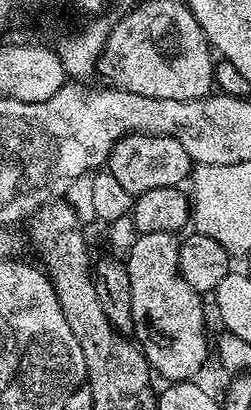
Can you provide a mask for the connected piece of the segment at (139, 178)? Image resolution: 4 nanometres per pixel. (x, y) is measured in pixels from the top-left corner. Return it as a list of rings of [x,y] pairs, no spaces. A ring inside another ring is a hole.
[[[129,133],[112,148],[106,169],[119,186],[131,195],[139,195],[155,189],[175,189],[193,172],[194,163],[186,155],[186,147],[173,137],[161,137],[150,133]],[[192,169],[192,170],[191,170]]]

